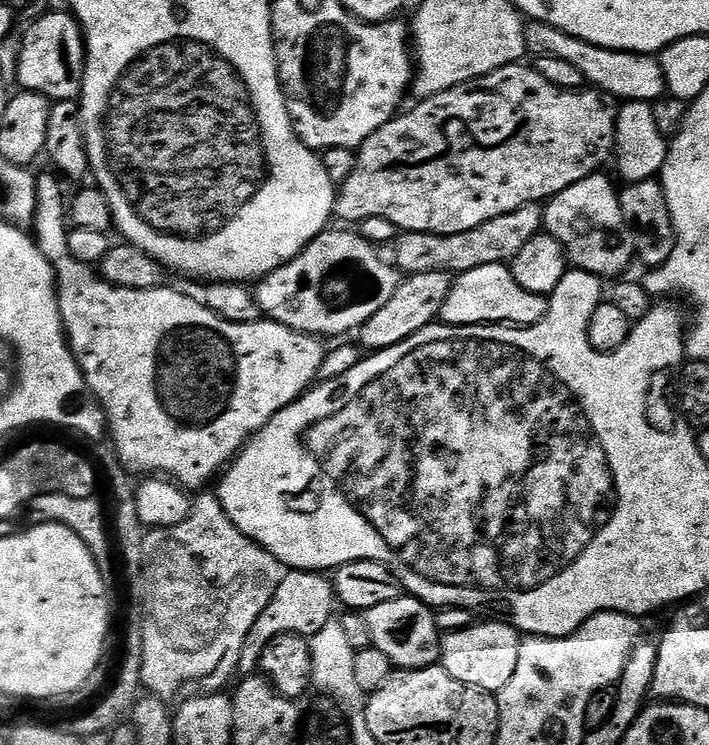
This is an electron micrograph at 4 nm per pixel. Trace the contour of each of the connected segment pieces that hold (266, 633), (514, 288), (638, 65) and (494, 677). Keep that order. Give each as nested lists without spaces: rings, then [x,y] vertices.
[[[285,571],[278,590],[274,590],[274,598],[270,598],[270,606],[266,606],[266,610],[262,610],[262,614],[258,614],[254,626],[250,626],[250,634],[246,634],[246,642],[242,642],[242,654],[238,658],[238,666],[236,667],[237,673],[241,677],[251,676],[259,669],[262,654],[266,650],[266,646],[270,646],[270,642],[274,642],[274,638],[279,636],[310,638],[314,634],[318,634],[318,630],[322,630],[322,626],[326,626],[328,621],[333,619],[334,584],[329,577],[328,580],[326,577],[327,575],[318,572]]]
[[[495,264],[478,266],[478,270],[459,273],[452,281],[450,294],[446,294],[446,302],[442,302],[439,319],[453,326],[461,324],[527,326],[538,323],[546,313],[548,302],[545,297],[522,290],[508,264]]]
[[[541,20],[531,21],[525,27],[527,55],[532,58],[549,56],[562,58],[562,62],[570,62],[584,75],[585,81],[593,89],[609,92],[620,102],[651,102],[665,95],[664,68],[657,57],[642,52],[617,52],[614,48],[599,48],[576,36],[566,34],[554,26]]]
[[[496,622],[500,624],[473,623],[470,628],[463,628],[457,632],[449,632],[441,639],[439,663],[450,674],[450,678],[458,678],[458,682],[466,682],[470,686],[482,689],[483,692],[498,694],[506,682],[514,675],[518,667],[518,650],[522,639],[521,633],[517,632],[507,622]]]

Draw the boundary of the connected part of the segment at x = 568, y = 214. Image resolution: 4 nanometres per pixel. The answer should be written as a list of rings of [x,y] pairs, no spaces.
[[[593,174],[574,182],[566,190],[543,205],[543,231],[564,247],[573,269],[589,272],[601,278],[620,276],[634,264],[628,223],[622,214],[620,192],[604,174]]]

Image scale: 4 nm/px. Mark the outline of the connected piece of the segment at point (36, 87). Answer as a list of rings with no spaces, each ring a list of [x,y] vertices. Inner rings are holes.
[[[49,10],[42,18],[38,18],[23,33],[20,42],[20,57],[16,71],[16,84],[23,91],[37,92],[47,100],[79,101],[80,91],[84,85],[84,29],[80,21],[71,11],[56,12]]]

